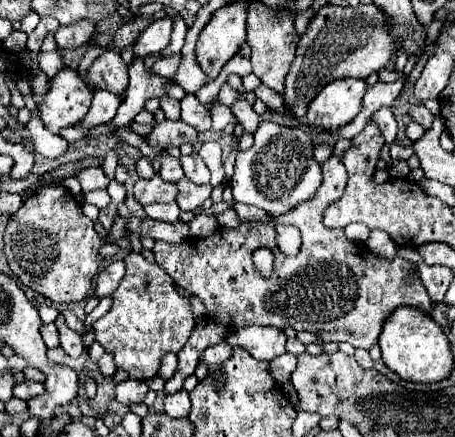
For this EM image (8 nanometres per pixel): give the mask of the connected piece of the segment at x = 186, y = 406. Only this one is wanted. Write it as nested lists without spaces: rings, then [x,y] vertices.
[[[179,390],[175,394],[167,394],[165,400],[165,412],[171,416],[171,418],[181,418],[181,416],[187,416],[189,410],[191,410],[191,402],[189,402],[189,392],[187,390]]]

